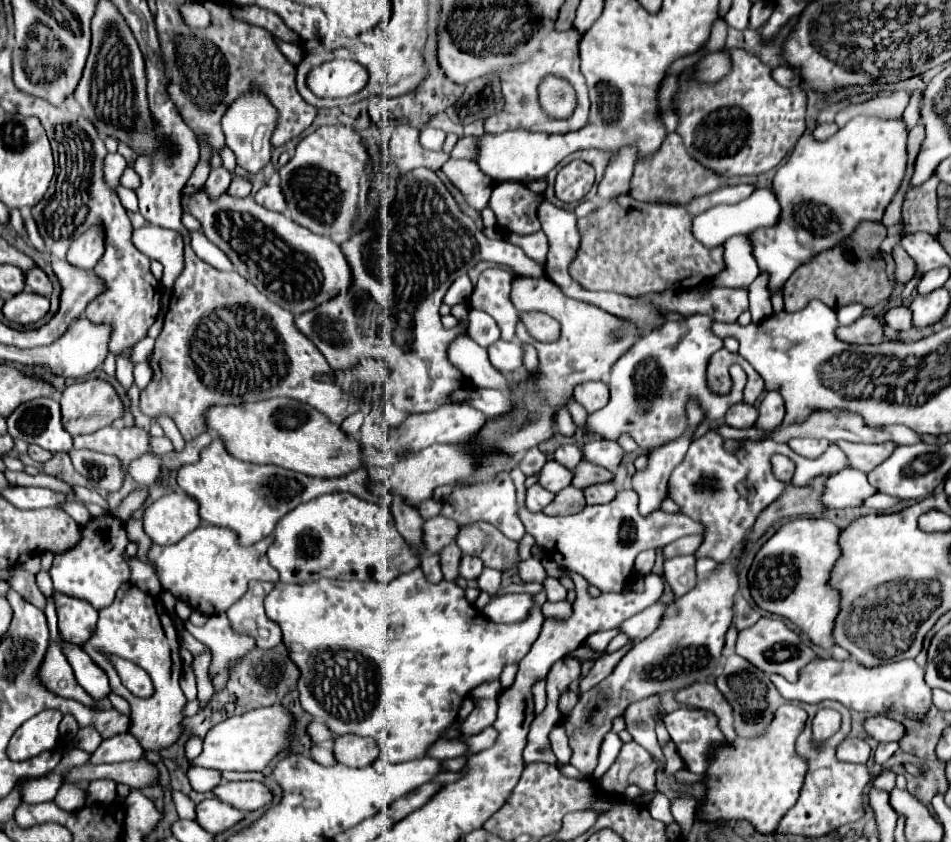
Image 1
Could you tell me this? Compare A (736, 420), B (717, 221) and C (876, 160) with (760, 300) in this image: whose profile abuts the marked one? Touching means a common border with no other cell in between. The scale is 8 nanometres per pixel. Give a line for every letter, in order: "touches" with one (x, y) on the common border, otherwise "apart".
A: apart
B: apart
C: touches (768, 279)

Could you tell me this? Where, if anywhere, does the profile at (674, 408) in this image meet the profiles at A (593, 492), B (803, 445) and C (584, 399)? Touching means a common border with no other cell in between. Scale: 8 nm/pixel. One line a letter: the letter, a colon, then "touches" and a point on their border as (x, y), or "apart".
A: apart
B: apart
C: touches (607, 401)

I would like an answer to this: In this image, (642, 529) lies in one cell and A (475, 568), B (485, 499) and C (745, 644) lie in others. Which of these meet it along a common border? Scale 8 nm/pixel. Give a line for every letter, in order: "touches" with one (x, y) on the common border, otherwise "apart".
A: apart
B: touches (517, 502)
C: apart

